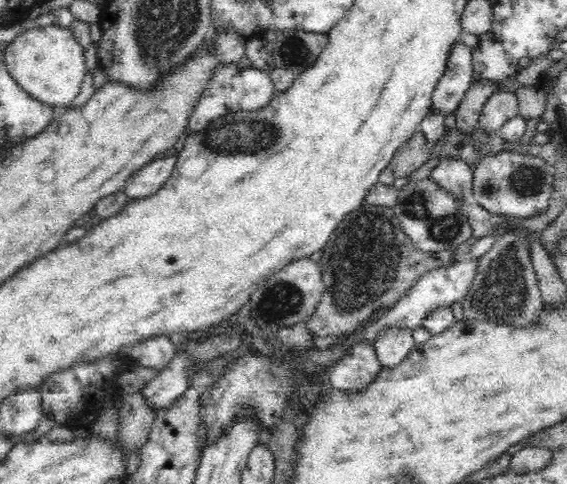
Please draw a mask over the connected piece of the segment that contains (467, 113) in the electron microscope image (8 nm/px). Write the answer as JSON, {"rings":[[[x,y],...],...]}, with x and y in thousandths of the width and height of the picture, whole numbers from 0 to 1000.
{"rings":[[[861,163],[834,167],[802,231],[804,262],[813,275],[827,279],[827,275],[834,275],[834,271],[847,267],[845,242],[848,229],[855,213],[859,213],[862,198],[880,188],[882,176]]]}

